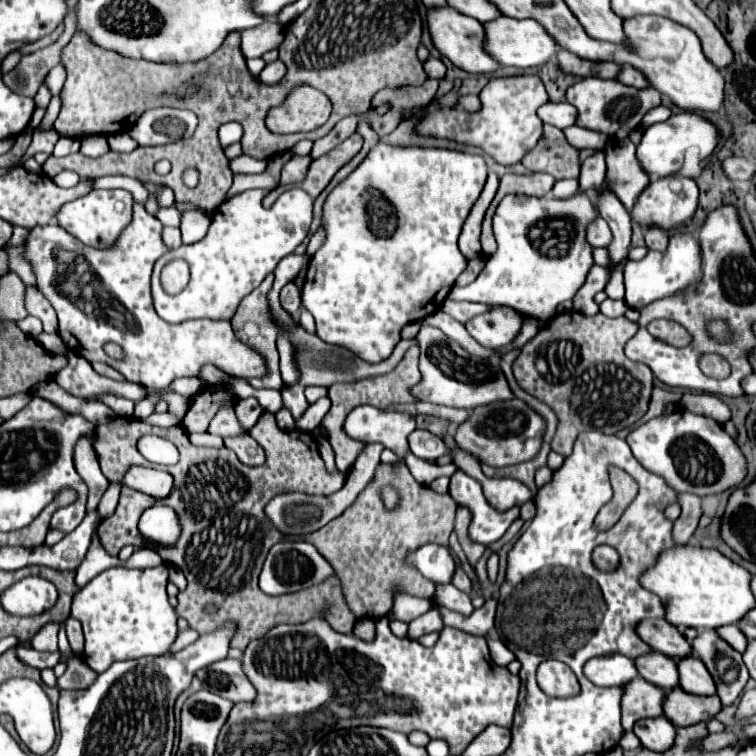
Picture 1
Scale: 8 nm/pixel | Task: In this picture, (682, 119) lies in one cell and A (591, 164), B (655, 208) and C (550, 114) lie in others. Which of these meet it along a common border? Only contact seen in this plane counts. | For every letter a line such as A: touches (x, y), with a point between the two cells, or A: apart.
A: apart
B: touches (665, 176)
C: apart

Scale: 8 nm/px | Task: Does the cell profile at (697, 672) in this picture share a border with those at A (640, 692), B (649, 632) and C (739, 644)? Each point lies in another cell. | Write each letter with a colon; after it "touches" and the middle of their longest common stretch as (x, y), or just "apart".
A: apart
B: touches (684, 656)
C: apart

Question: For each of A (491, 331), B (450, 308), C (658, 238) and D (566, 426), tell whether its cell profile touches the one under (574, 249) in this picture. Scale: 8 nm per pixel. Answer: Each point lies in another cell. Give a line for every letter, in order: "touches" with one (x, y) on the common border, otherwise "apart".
A: touches (509, 306)
B: touches (468, 301)
C: apart
D: touches (553, 316)

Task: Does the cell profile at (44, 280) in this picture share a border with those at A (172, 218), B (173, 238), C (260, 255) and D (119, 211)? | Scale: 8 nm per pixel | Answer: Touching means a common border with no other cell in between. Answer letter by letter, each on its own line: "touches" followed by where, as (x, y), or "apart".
A: touches (159, 221)
B: touches (163, 240)
C: touches (156, 309)
D: touches (96, 247)

